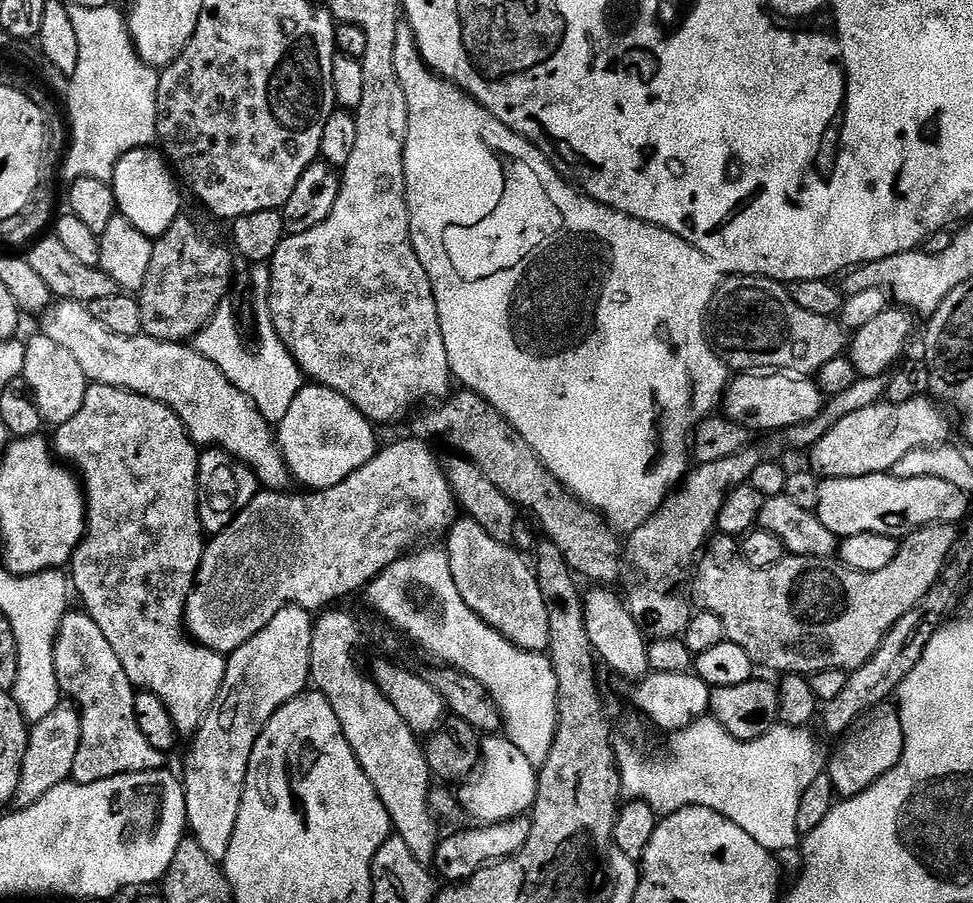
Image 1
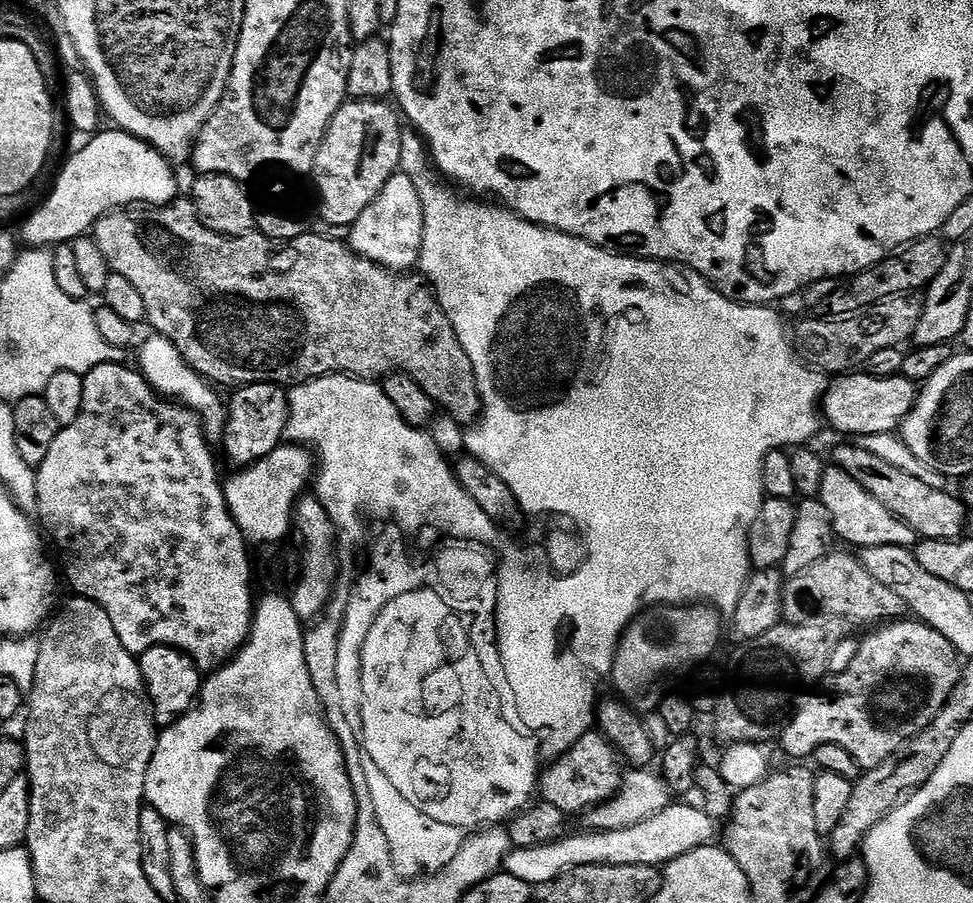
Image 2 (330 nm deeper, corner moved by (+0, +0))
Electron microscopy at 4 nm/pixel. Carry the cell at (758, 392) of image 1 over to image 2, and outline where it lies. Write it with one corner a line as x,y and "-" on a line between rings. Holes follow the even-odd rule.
844,374
833,380
836,381
829,388
827,385
822,396
822,416
827,427
829,424
830,427
837,428
840,432
845,432
848,435
845,437
848,438
882,436
895,433
900,425
903,424
906,414
910,414
918,391
917,385
913,381
907,380
905,376
901,375
891,376
890,378
874,378
863,374

